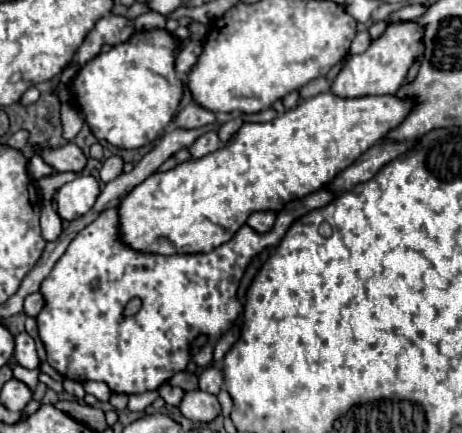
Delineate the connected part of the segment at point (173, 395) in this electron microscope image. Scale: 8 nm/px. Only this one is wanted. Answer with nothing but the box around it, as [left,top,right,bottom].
[158,382,184,406]

